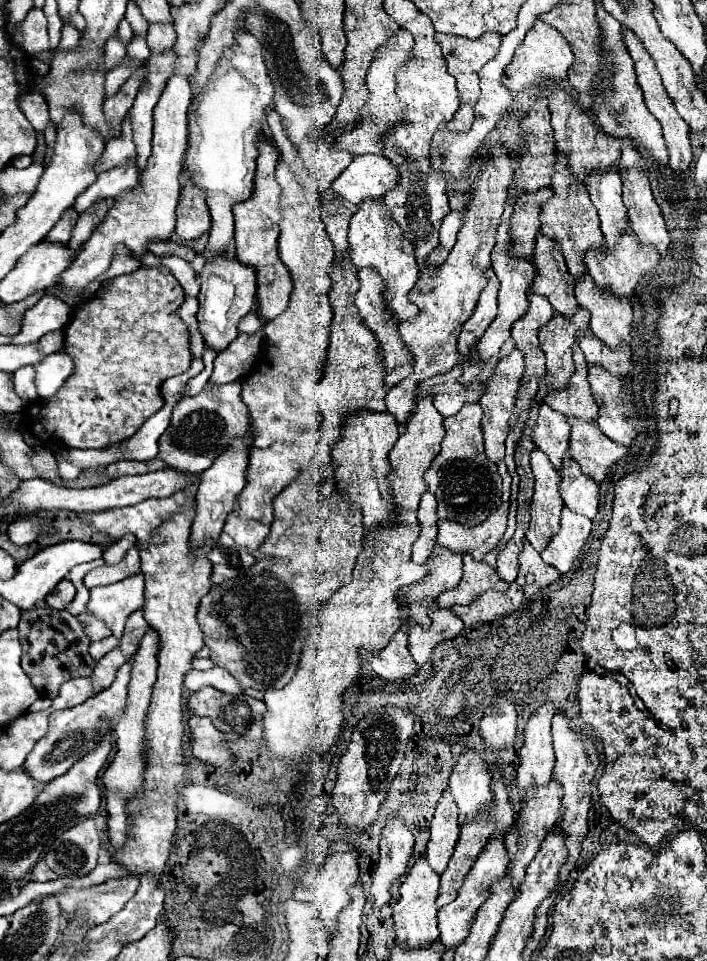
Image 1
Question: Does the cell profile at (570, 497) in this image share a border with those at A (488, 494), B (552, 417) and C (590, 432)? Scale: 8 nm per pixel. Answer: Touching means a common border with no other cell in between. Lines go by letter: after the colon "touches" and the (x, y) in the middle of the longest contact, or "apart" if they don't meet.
A: apart
B: touches (562, 462)
C: touches (582, 470)

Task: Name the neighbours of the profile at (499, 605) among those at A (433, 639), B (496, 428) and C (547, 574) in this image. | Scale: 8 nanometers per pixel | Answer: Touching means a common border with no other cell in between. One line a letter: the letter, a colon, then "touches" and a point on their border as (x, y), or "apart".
A: touches (458, 616)
B: apart
C: touches (519, 586)

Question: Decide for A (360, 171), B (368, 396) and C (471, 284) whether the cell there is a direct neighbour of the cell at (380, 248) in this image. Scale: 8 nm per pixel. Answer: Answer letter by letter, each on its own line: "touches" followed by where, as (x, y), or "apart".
A: touches (367, 197)
B: touches (351, 259)
C: touches (412, 302)

